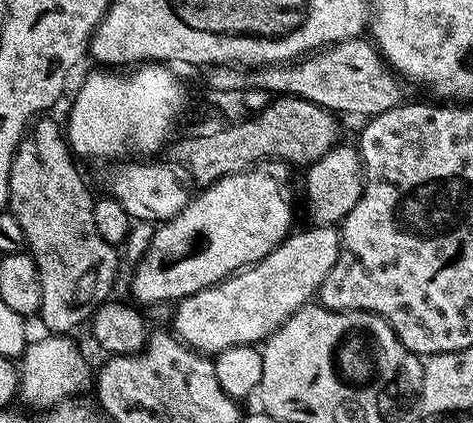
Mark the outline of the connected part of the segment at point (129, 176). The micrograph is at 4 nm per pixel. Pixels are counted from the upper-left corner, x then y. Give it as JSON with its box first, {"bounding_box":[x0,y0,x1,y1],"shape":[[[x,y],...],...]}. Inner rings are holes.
{"bounding_box":[104,160,189,224],"shape":[[[116,160],[105,165],[108,167],[104,170],[104,186],[108,189],[105,190],[107,197],[114,199],[128,214],[129,219],[136,221],[137,218],[140,222],[163,224],[178,216],[178,212],[182,212],[182,208],[188,206],[189,183],[175,165],[166,166],[152,161],[156,160]]]}

